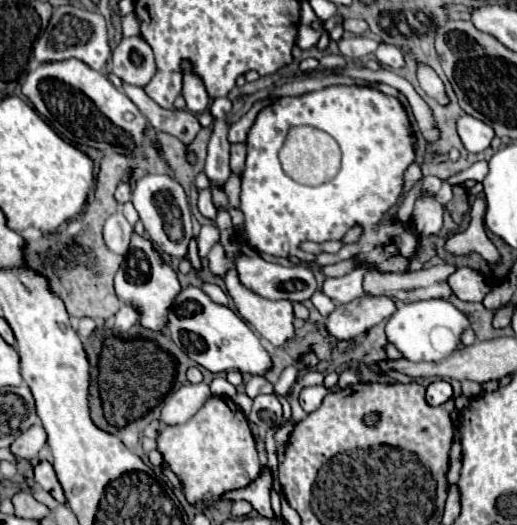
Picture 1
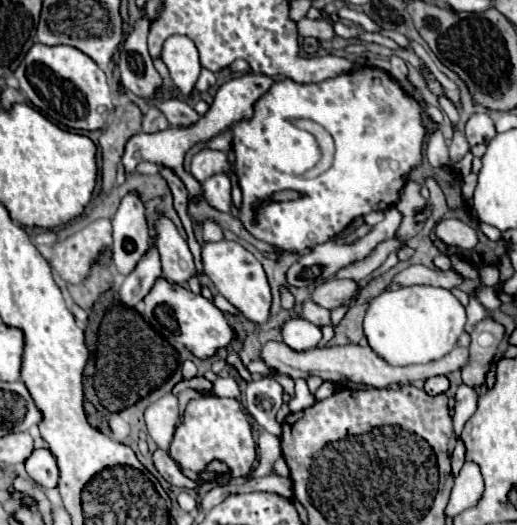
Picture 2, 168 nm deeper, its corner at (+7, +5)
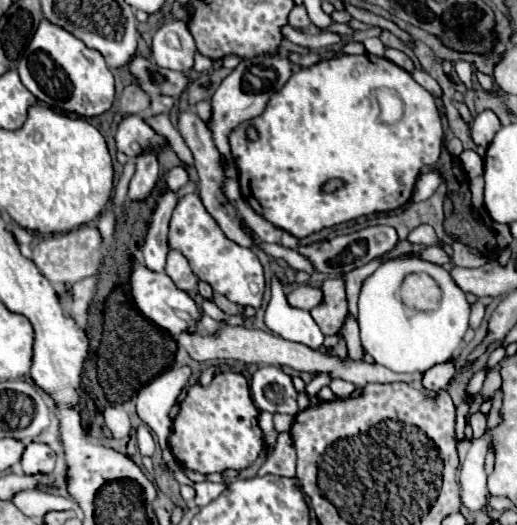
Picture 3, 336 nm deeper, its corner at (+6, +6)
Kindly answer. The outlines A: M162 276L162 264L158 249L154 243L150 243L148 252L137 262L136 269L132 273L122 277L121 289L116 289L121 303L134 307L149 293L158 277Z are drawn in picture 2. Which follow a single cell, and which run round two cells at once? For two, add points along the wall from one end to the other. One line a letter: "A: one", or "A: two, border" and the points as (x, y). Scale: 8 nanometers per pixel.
A: one

